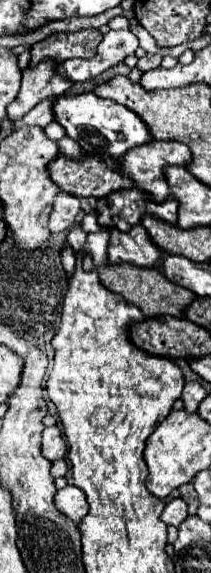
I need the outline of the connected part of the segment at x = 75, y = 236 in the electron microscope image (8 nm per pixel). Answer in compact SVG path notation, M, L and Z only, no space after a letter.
M75 224L75 226L69 230L69 234L67 234L67 242L71 244L73 252L79 252L79 250L85 248L85 238L87 238L87 234L83 232L81 224Z

